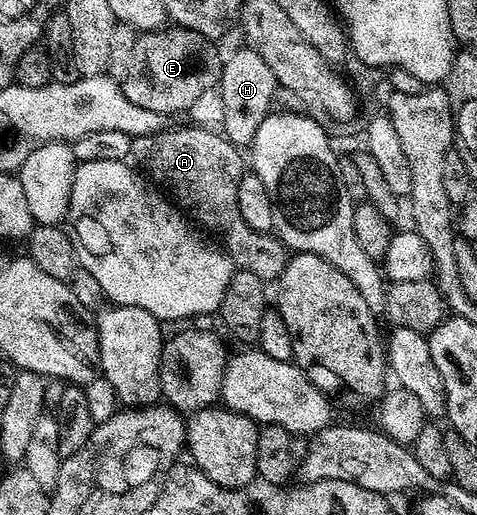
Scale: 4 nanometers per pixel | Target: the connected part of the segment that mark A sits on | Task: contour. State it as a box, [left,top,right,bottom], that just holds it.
[130,124,288,284]

